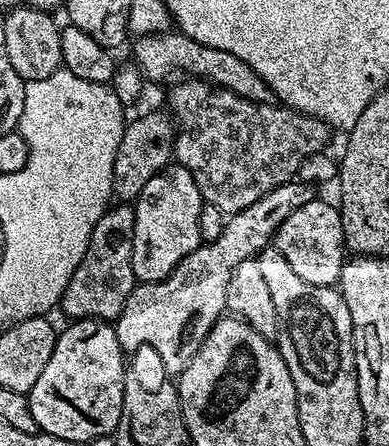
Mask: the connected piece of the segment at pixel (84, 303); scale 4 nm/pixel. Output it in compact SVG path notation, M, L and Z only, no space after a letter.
M122 201L111 205L96 221L92 237L76 273L68 281L60 300L60 311L75 319L117 320L124 309L136 280L132 273L132 237L134 236L134 208Z

